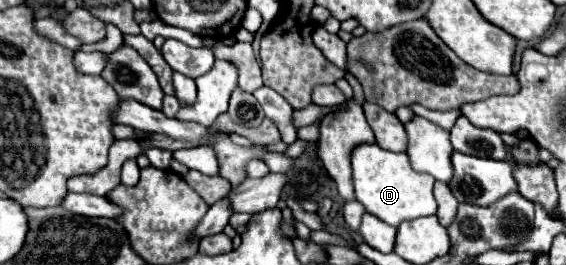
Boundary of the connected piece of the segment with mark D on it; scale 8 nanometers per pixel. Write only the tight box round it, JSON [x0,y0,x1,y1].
[352,145,438,227]

